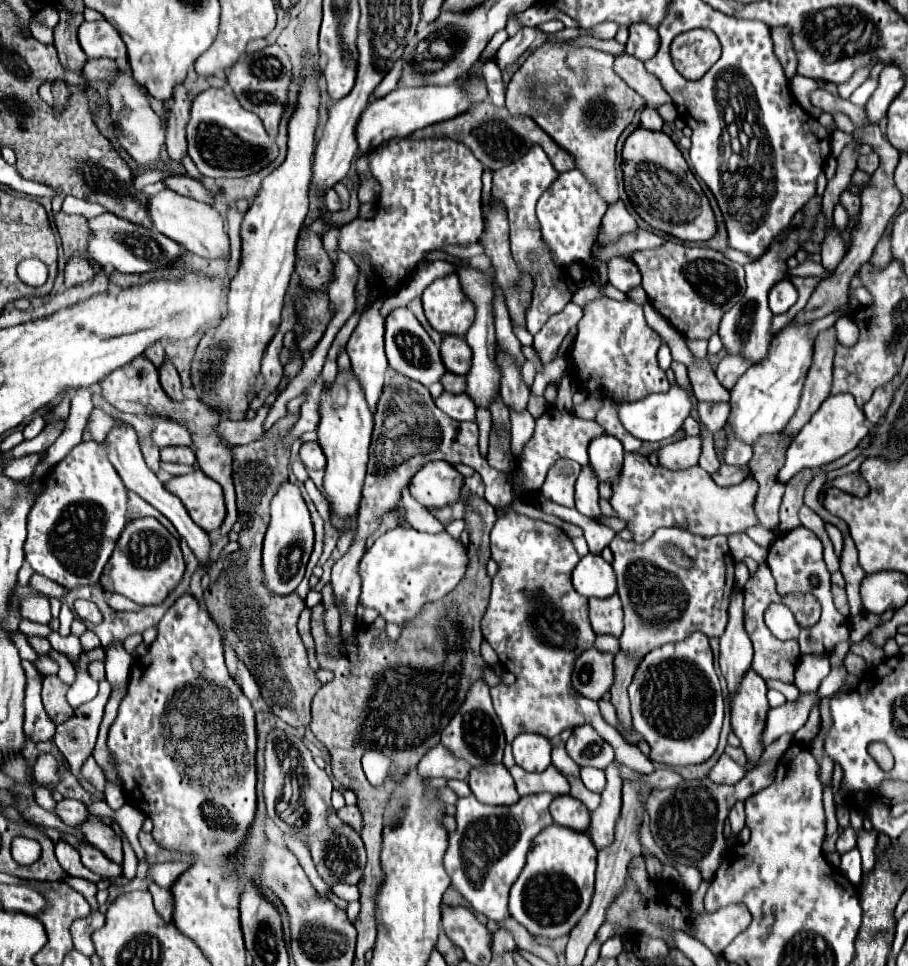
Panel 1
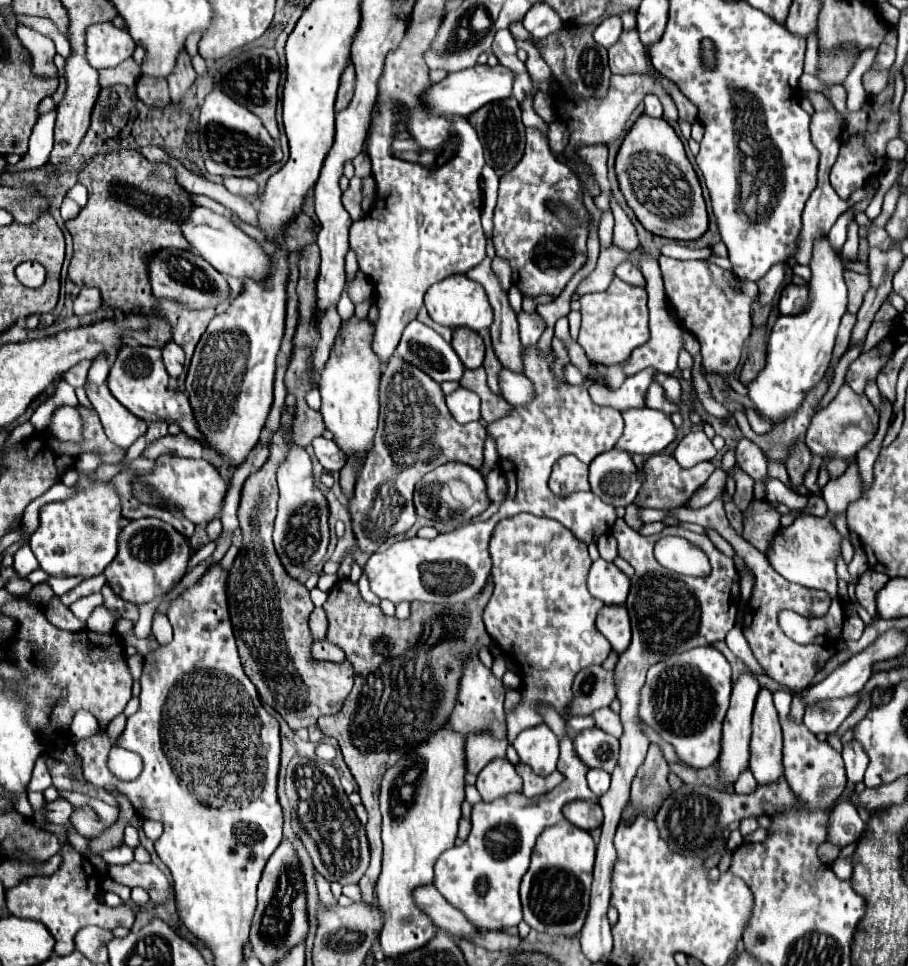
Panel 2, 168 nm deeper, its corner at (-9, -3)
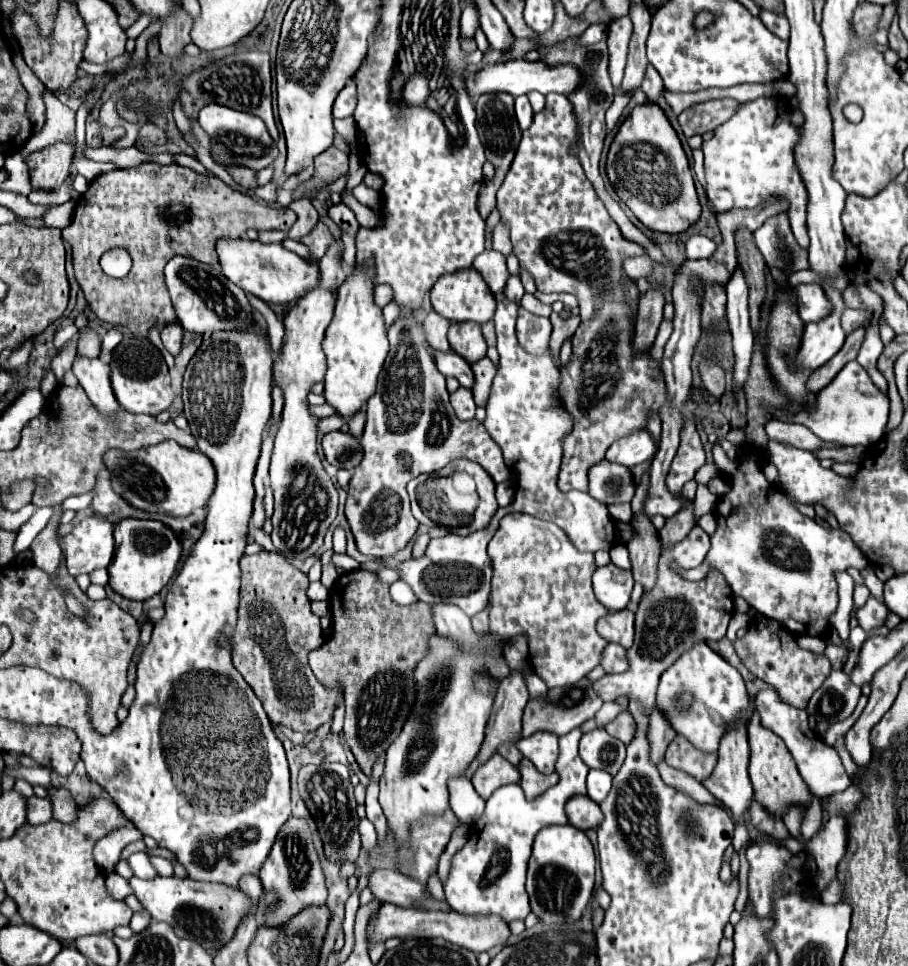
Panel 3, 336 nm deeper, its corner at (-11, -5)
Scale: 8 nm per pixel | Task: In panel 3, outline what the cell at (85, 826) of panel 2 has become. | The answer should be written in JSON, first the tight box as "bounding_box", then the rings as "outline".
{"bounding_box":[48,787,78,823],"outline":[[[52,787],[52,789],[48,789],[48,799],[52,803],[52,817],[56,821],[62,821],[62,823],[74,821],[78,805],[72,799],[70,791],[66,791],[62,787]]]}

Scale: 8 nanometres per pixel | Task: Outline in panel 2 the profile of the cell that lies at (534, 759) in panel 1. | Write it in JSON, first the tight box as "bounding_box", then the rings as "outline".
{"bounding_box":[514,725,558,775],"outline":[[[538,725],[522,731],[514,741],[514,749],[520,761],[530,765],[536,775],[550,775],[556,771],[558,761],[558,739],[548,725]]]}

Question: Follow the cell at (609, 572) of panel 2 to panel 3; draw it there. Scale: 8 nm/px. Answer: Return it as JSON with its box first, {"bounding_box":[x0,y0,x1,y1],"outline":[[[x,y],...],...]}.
{"bounding_box":[592,563,634,611],"outline":[[[610,563],[606,567],[598,567],[592,581],[594,581],[596,599],[606,609],[610,609],[610,611],[626,609],[632,587],[634,587],[634,579],[632,579],[630,571],[624,571]]]}

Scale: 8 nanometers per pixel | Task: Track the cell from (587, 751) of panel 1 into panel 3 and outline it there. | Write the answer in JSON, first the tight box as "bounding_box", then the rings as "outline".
{"bounding_box":[580,729,626,775],"outline":[[[596,729],[582,735],[580,757],[588,767],[616,775],[624,763],[626,745],[622,741],[616,741],[616,737],[608,735],[604,729]]]}

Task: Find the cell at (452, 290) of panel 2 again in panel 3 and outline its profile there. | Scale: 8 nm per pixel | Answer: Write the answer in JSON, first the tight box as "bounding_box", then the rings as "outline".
{"bounding_box":[430,267,496,325],"outline":[[[472,267],[454,271],[454,273],[446,273],[444,277],[440,277],[434,283],[434,287],[430,289],[430,299],[432,299],[434,311],[450,321],[474,321],[474,323],[482,325],[482,323],[490,321],[492,313],[496,311],[494,295],[490,293],[484,277]]]}

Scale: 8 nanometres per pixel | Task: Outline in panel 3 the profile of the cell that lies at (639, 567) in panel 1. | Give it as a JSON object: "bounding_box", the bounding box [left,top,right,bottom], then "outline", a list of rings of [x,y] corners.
{"bounding_box":[592,525,734,713],"outline":[[[696,525],[676,547],[662,551],[658,563],[656,589],[644,593],[636,609],[636,639],[634,645],[628,649],[630,669],[620,675],[604,675],[596,683],[592,683],[596,695],[603,702],[627,696],[642,701],[642,705],[650,713],[656,701],[656,687],[660,675],[696,641],[708,641],[708,639],[718,641],[726,635],[728,621],[734,613],[734,603],[732,603],[732,589],[728,589],[724,577],[720,577],[720,573],[710,573],[706,579],[692,583],[688,579],[682,579],[680,573],[674,569],[674,565],[678,569],[700,565],[708,553],[708,545],[710,545],[708,535],[704,533],[702,527]]]}

